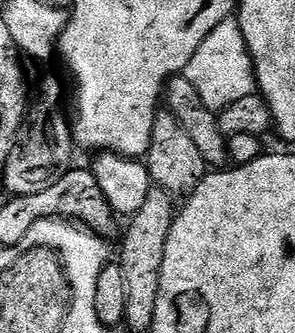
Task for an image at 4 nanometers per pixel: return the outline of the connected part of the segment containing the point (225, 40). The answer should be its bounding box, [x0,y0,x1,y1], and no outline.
[192,18,257,112]

